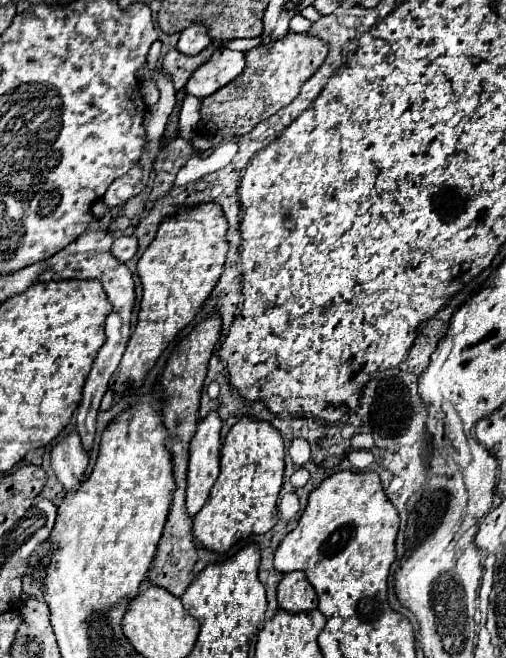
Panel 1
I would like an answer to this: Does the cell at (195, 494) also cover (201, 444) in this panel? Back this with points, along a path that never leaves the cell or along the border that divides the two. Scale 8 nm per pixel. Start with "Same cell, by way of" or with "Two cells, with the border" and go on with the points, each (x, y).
Same cell, by way of (200, 479)

